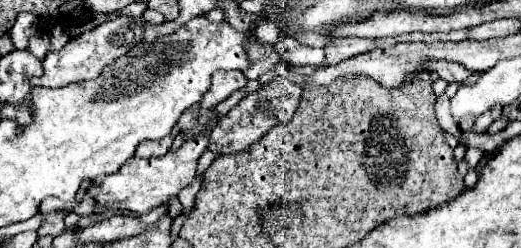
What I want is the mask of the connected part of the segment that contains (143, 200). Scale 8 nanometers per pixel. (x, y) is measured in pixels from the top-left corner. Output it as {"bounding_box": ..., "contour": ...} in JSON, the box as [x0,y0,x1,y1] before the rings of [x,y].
{"bounding_box":[96,136,208,214],"contour":[[[198,136],[194,140],[184,142],[178,152],[168,152],[160,158],[148,158],[148,160],[134,160],[126,162],[118,172],[104,178],[100,186],[100,194],[96,196],[98,202],[98,214],[106,214],[110,210],[128,210],[136,214],[150,212],[156,206],[168,204],[172,198],[178,198],[180,190],[190,186],[196,178],[198,158],[208,150],[208,136]]]}

